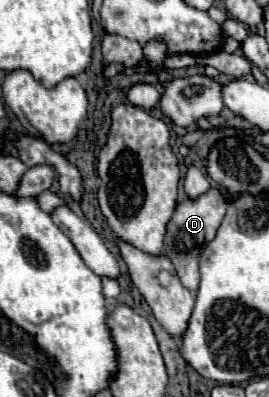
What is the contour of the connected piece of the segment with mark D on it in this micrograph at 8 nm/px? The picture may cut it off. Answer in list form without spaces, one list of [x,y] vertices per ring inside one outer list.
[[[210,189],[208,193],[200,195],[198,199],[184,199],[184,203],[176,207],[176,211],[168,223],[168,231],[164,237],[164,255],[176,267],[182,285],[186,289],[190,289],[192,293],[198,291],[198,283],[200,283],[200,273],[198,273],[200,253],[206,247],[206,243],[214,239],[214,235],[222,223],[222,217],[226,213],[226,205],[228,205],[226,197],[218,189]]]

